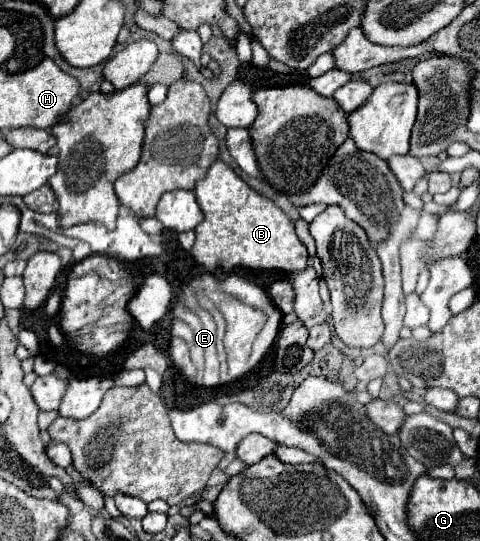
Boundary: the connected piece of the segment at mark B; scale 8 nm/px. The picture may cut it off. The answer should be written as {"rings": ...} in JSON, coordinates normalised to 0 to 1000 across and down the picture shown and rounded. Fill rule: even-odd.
{"rings":[[[452,296],[435,311],[431,325],[419,336],[410,336],[406,362],[427,403],[406,421],[406,451],[398,458],[398,473],[406,477],[406,484],[444,503],[444,510],[473,510],[477,506],[473,499],[485,499],[494,492],[540,499],[594,499],[594,503],[623,503],[640,492],[644,466],[635,451],[619,440],[610,410],[598,403],[598,396],[569,370],[523,351],[469,299]]]}

